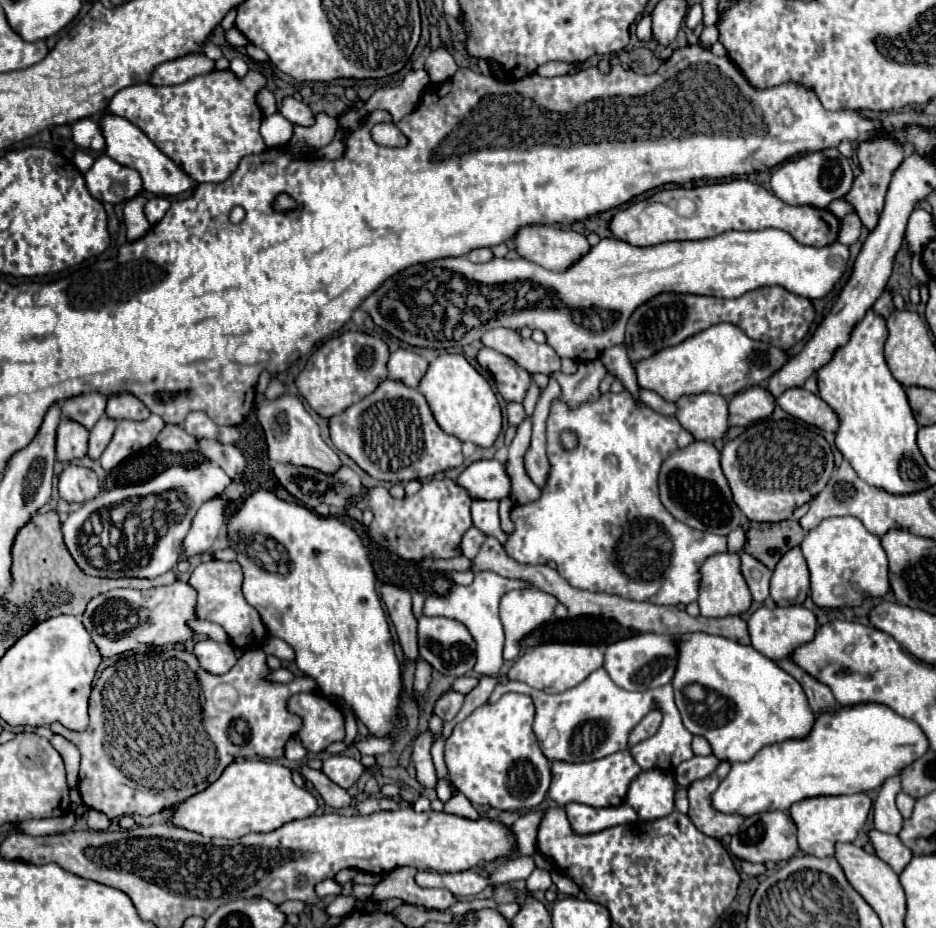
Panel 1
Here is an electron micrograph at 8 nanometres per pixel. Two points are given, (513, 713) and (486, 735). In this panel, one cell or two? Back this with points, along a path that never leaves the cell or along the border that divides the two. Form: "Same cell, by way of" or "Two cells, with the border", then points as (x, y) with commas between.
Same cell, by way of (513, 717)

